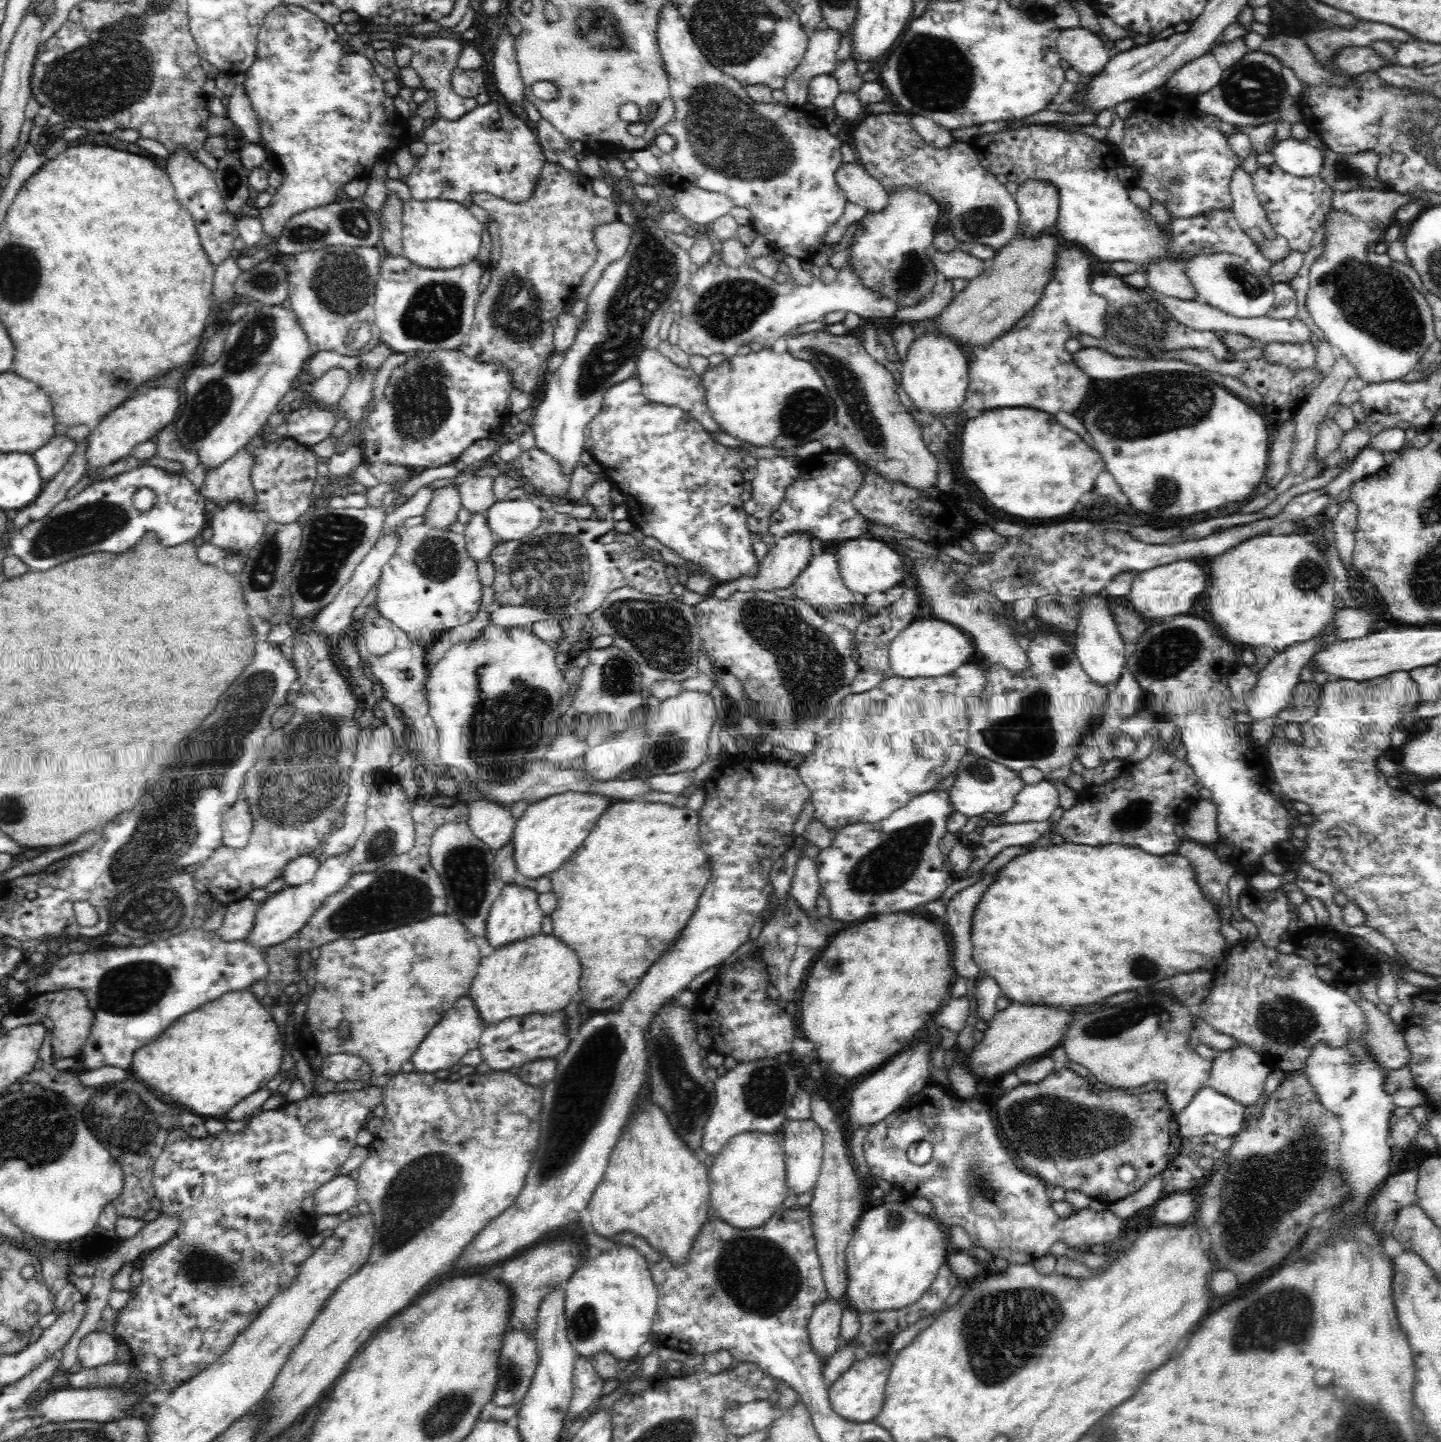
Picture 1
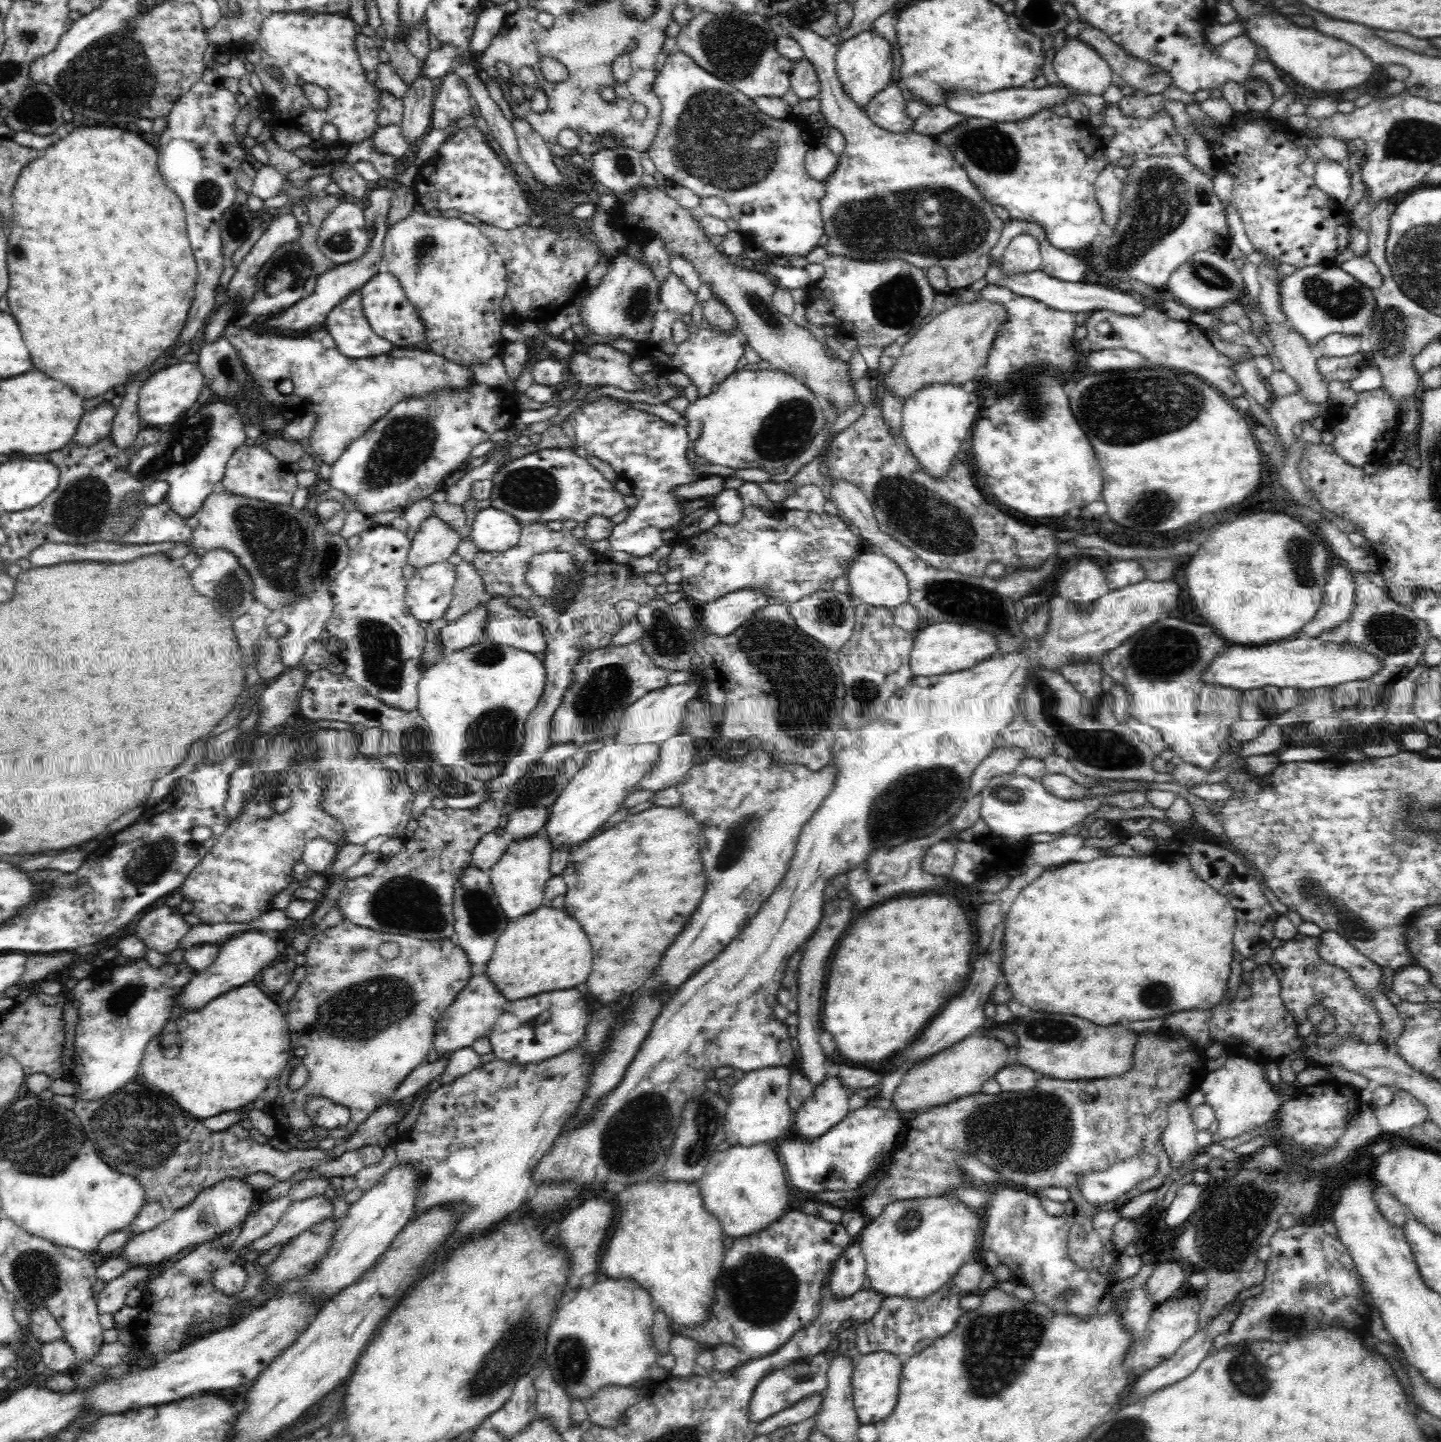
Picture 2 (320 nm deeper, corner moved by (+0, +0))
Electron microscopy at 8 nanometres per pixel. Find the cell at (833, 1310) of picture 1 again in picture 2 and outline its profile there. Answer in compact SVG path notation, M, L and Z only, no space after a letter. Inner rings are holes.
M855 1243L846 1248L834 1262L826 1282L834 1298L846 1298L858 1292L867 1278L866 1268L862 1247Z

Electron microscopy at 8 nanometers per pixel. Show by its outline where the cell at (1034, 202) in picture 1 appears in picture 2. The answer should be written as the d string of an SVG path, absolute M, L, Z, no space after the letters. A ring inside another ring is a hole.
M1029 234L1013 235L1012 240L1000 261L1000 271L1008 277L1029 274L1040 270L1040 244Z

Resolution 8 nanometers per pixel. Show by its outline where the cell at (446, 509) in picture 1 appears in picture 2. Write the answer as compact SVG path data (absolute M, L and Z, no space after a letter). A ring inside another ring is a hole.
M432 513L412 538L407 564L412 568L424 568L436 562L446 562L458 550L460 543L458 532Z

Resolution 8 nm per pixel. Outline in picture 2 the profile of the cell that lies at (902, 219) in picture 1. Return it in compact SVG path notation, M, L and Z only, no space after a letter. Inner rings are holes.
M831 255L822 265L826 271L824 277L819 282L811 283L807 289L806 321L821 329L825 326L834 330L842 328L838 333L847 334L848 340L857 340L868 370L877 370L879 358L886 346L890 346L900 336L915 332L930 315L936 292L928 283L926 272L918 267L908 265L900 259L882 262L856 261Z

